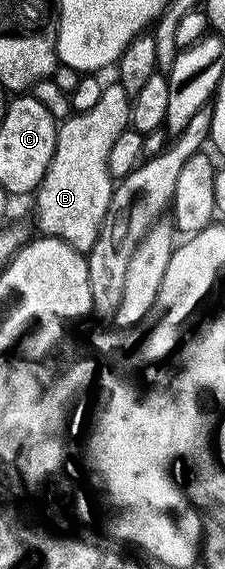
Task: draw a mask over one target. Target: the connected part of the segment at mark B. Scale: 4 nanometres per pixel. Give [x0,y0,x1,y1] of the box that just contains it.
[35,82,131,254]

